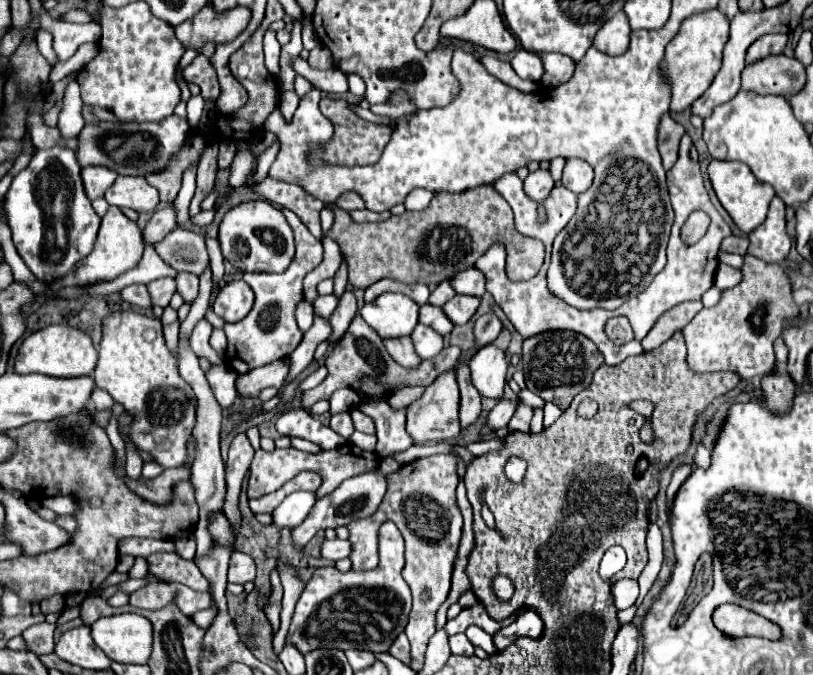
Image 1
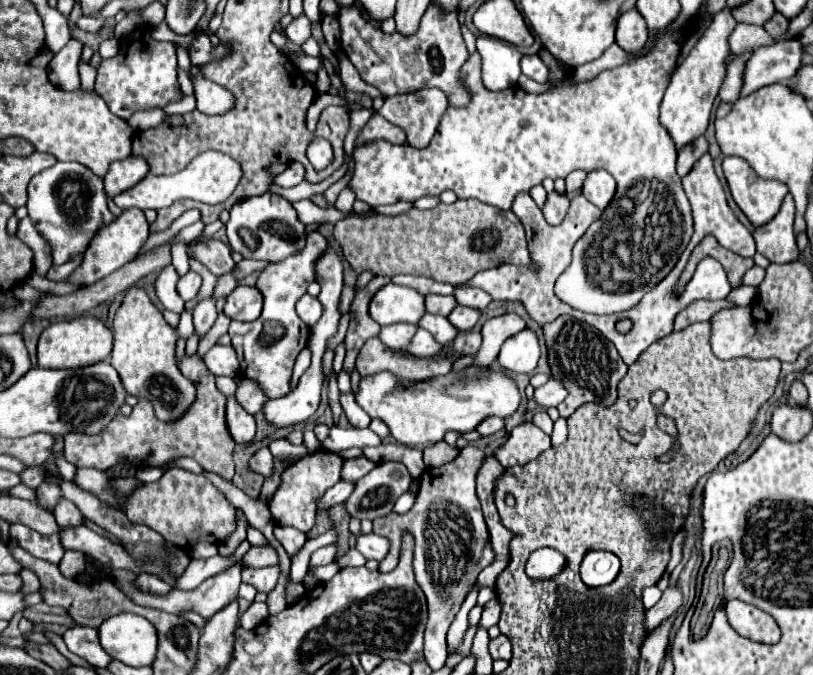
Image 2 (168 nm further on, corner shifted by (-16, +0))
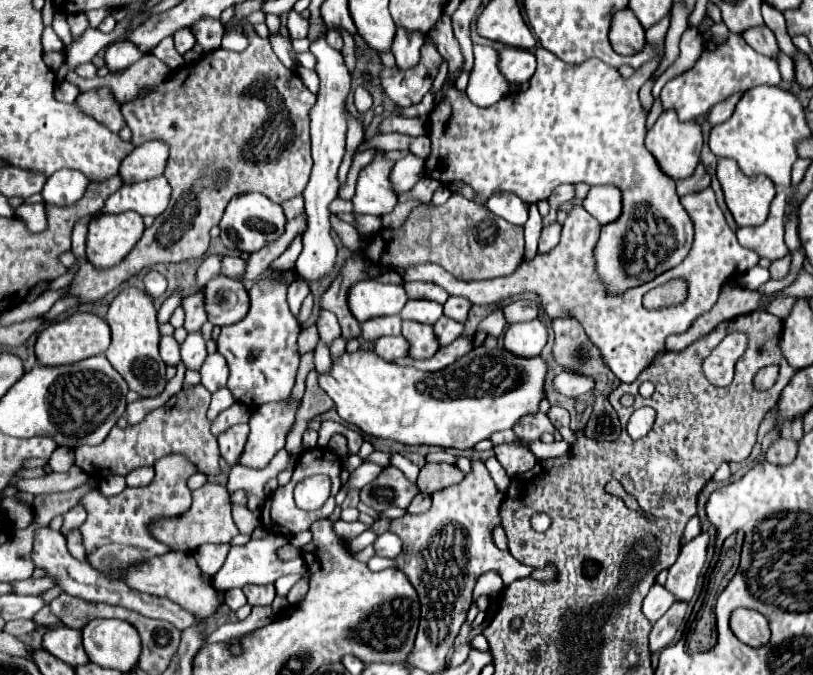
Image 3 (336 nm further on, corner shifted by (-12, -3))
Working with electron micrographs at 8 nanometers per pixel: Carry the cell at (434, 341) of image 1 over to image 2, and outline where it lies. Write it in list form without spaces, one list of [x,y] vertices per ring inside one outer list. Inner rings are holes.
[[[418,329],[416,335],[412,337],[412,343],[408,343],[408,347],[406,347],[406,351],[412,355],[434,355],[440,349],[442,349],[442,345],[438,345],[434,341],[434,337],[424,329]]]

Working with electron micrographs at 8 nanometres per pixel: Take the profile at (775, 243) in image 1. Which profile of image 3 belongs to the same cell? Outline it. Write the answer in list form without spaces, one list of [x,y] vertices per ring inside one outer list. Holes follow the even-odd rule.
[[[780,192],[772,200],[770,216],[764,224],[754,228],[738,228],[736,236],[738,242],[754,250],[760,258],[778,260],[784,258],[784,254],[790,254],[788,246],[784,244],[784,220],[786,220],[786,206],[788,206],[788,194]]]

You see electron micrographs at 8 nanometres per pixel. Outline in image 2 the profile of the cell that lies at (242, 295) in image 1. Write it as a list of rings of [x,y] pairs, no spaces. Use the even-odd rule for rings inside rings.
[[[238,285],[232,295],[226,297],[224,315],[234,321],[254,321],[262,311],[262,295],[256,287]]]

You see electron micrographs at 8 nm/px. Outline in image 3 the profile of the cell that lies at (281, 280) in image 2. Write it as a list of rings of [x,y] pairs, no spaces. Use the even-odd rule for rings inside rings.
[[[272,270],[266,278],[258,280],[250,290],[250,312],[242,322],[224,326],[218,336],[218,352],[230,366],[228,388],[234,398],[248,408],[262,406],[266,402],[284,400],[292,394],[296,370],[300,364],[298,334],[300,324],[292,316],[286,304],[288,284],[282,280],[286,270]]]

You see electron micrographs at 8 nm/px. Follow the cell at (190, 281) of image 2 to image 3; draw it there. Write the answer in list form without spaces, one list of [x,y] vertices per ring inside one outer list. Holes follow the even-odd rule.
[[[208,256],[200,264],[200,268],[196,272],[196,286],[198,286],[198,290],[202,290],[212,278],[216,278],[220,274],[220,258],[222,256]]]

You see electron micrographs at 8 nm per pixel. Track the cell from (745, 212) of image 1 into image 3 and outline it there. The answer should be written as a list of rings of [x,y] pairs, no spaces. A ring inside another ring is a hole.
[[[718,160],[718,180],[724,190],[726,206],[738,226],[760,226],[768,218],[770,202],[776,196],[770,178],[748,178],[740,172],[736,160]]]

